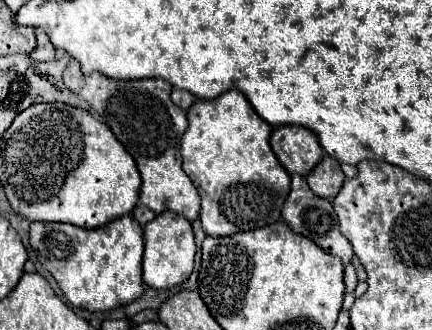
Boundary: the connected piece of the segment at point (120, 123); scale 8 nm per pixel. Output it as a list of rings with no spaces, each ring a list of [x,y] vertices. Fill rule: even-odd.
[[[72,60],[64,70],[66,86],[84,98],[98,116],[112,128],[116,138],[124,144],[124,148],[134,156],[138,172],[142,176],[140,188],[140,204],[162,214],[166,210],[184,216],[188,222],[198,220],[200,214],[200,196],[182,170],[180,156],[180,140],[188,128],[186,114],[172,104],[170,92],[172,86],[162,78],[146,78],[146,80],[110,80],[102,74],[84,76],[80,72],[80,64]]]

